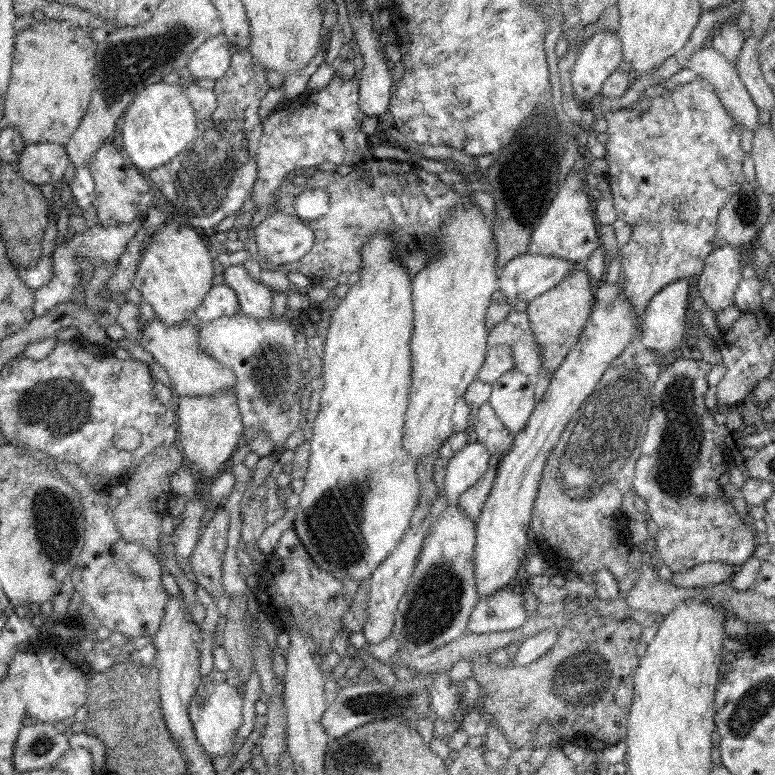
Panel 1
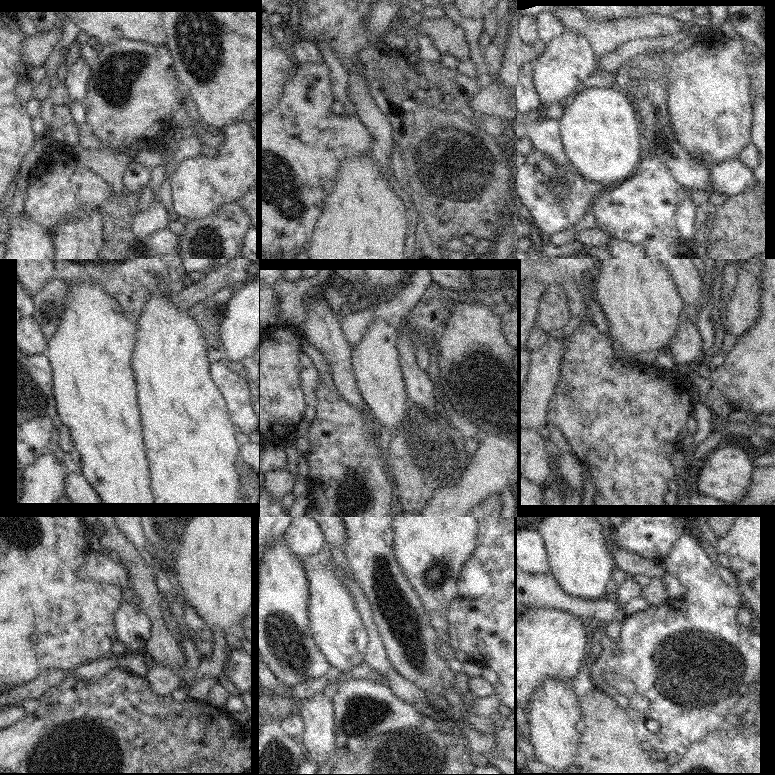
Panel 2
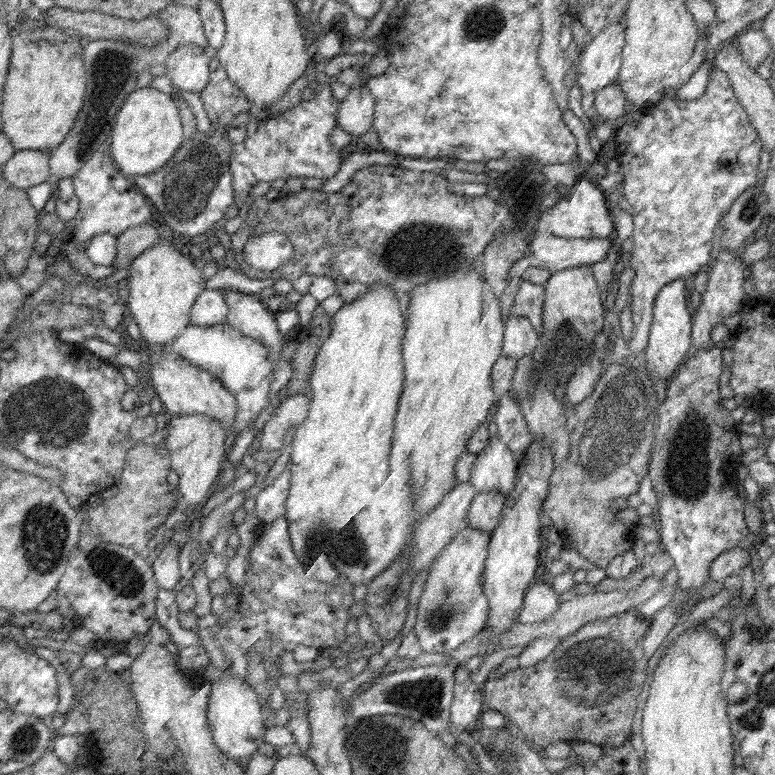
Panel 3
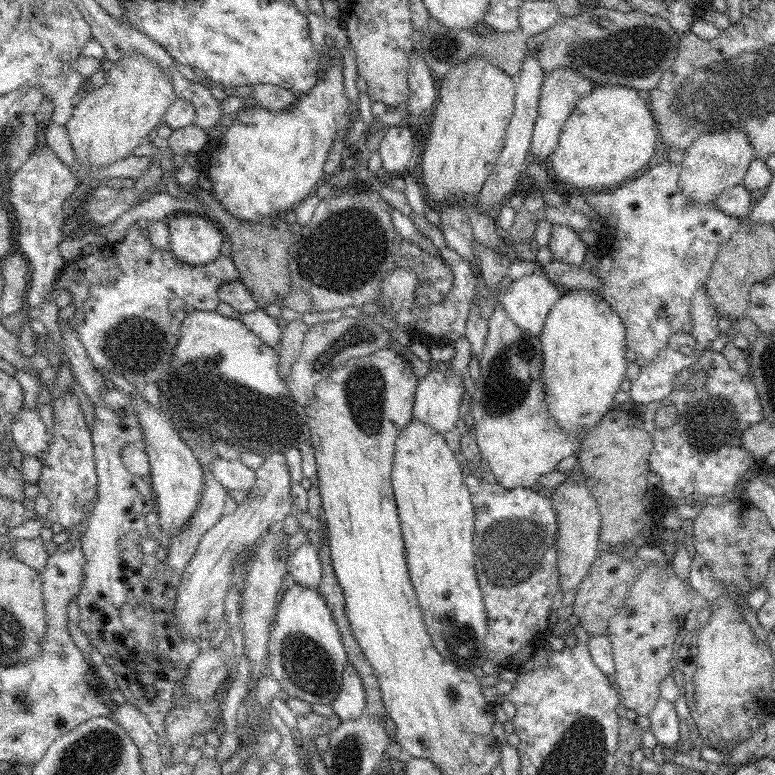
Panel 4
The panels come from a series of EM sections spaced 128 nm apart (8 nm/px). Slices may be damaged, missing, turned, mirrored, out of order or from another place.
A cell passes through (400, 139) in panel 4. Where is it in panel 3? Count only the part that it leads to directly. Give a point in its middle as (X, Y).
(355, 116)

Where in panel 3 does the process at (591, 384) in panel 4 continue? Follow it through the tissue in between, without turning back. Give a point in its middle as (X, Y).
(162, 284)

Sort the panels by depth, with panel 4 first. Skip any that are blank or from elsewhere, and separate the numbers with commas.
4, 2, 3, 1

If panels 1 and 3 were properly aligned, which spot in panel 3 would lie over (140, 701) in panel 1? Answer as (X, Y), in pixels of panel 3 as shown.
(123, 696)

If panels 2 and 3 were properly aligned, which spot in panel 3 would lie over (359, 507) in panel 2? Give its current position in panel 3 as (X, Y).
(684, 487)

